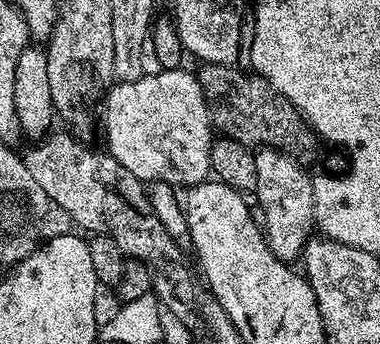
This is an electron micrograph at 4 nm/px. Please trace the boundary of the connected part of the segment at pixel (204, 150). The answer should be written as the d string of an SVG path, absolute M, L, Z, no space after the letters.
M180 67L166 68L150 76L143 74L137 80L114 83L104 93L105 109L101 112L101 120L105 123L104 147L119 162L119 166L127 166L127 170L131 170L131 174L142 182L192 186L206 183L210 175L209 155L213 149L215 129L196 75L185 71L184 67Z

